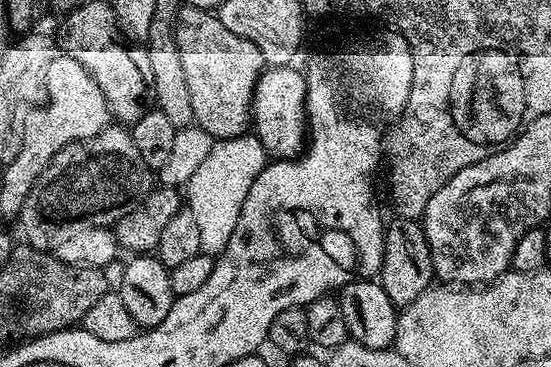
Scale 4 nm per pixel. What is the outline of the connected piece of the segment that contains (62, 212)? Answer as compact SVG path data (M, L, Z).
M109 125L94 136L66 144L38 176L18 215L18 223L24 229L23 241L35 250L48 250L61 220L83 220L111 227L142 206L153 186L153 171L142 160L138 148L134 148L131 133L119 125Z

